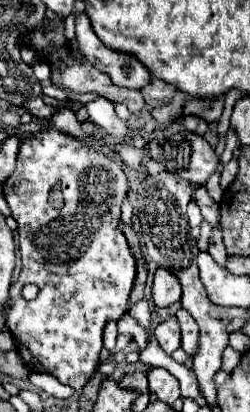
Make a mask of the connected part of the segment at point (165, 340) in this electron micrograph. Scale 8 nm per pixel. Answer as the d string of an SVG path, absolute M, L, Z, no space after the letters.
M168 317L166 321L162 321L160 325L156 325L154 335L158 339L158 343L168 355L172 355L178 347L180 347L180 325L176 321L176 317Z

